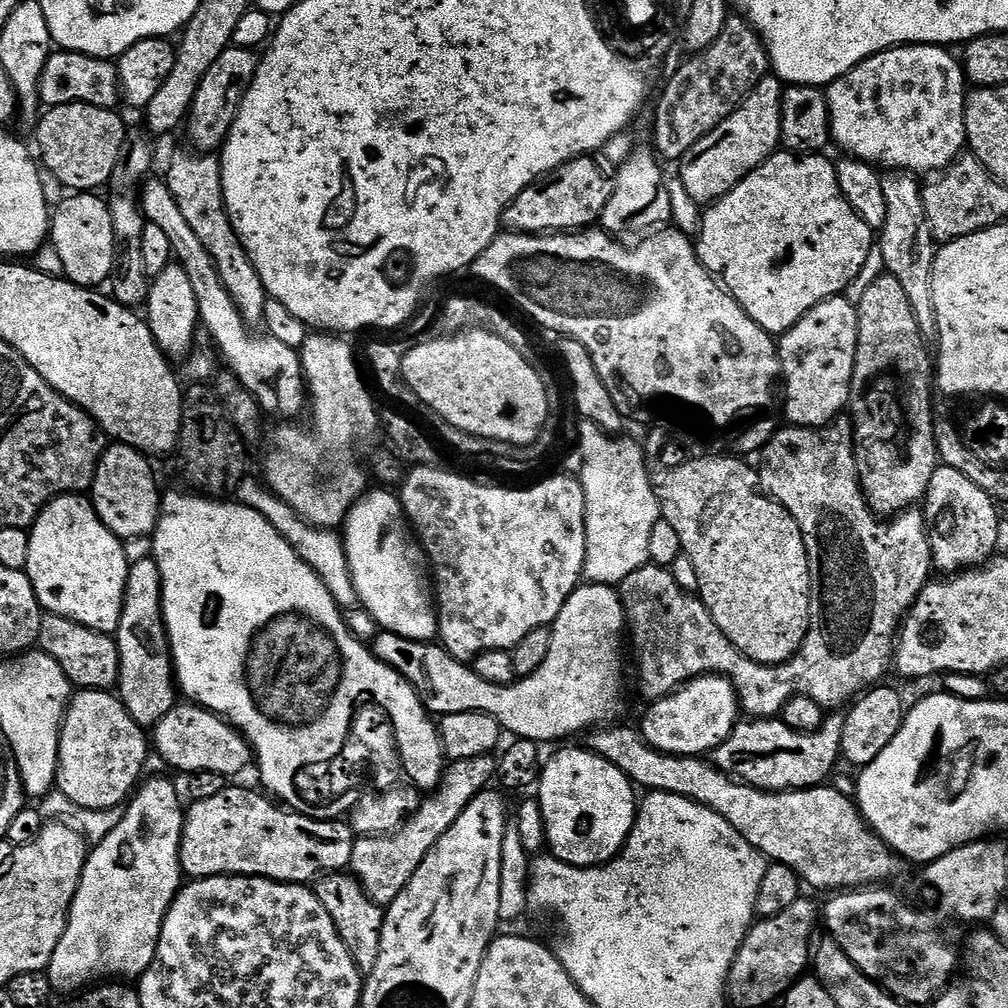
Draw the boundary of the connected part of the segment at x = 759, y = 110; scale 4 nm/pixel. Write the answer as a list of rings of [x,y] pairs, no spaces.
[[[769,74],[702,142],[690,146],[690,150],[679,161],[678,179],[686,186],[686,194],[701,206],[711,206],[722,199],[738,182],[742,182],[762,162],[775,156],[781,147],[782,102],[785,85],[779,76]]]

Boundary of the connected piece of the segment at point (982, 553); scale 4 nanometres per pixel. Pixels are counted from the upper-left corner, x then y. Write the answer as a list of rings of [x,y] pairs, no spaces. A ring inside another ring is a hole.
[[[945,466],[937,467],[934,478],[930,478],[928,494],[922,501],[924,519],[928,521],[928,537],[932,543],[932,562],[941,573],[955,574],[987,564],[998,552],[998,526],[1002,519],[1001,513],[996,513],[998,504],[993,497],[976,486],[970,478],[966,478],[959,470]]]

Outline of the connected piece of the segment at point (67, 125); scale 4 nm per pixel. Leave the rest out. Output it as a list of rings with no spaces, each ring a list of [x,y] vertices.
[[[84,103],[48,108],[37,121],[36,142],[43,167],[72,192],[94,192],[111,181],[128,126],[115,109]]]

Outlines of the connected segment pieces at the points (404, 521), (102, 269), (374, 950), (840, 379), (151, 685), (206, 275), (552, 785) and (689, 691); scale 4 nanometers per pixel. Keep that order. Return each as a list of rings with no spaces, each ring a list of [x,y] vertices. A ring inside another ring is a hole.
[[[369,490],[350,510],[342,525],[344,549],[350,562],[350,574],[354,578],[354,590],[358,590],[360,607],[369,613],[385,632],[393,632],[411,640],[435,641],[438,636],[438,608],[434,603],[434,584],[430,579],[430,565],[424,554],[424,545],[416,538],[399,495],[392,490]]]
[[[68,194],[66,196],[68,197],[57,208],[55,205],[50,216],[50,246],[58,250],[58,258],[62,258],[62,270],[67,279],[83,288],[99,289],[109,283],[114,266],[114,222],[110,218],[108,201],[104,198],[99,200],[99,195],[96,194]]]
[[[347,871],[325,874],[315,881],[314,891],[316,897],[326,906],[326,914],[334,922],[346,950],[354,958],[361,974],[367,974],[374,970],[378,962],[378,954],[382,950],[382,926],[384,925],[385,909],[373,902],[362,890],[362,886],[356,881],[356,877]]]
[[[847,295],[831,296],[829,300],[824,300],[818,306],[814,306],[802,319],[798,321],[789,332],[784,333],[778,340],[778,351],[780,353],[780,370],[782,373],[782,388],[784,384],[784,412],[788,415],[787,423],[797,428],[823,428],[835,421],[841,415],[840,412],[849,407],[852,394],[852,375],[854,374],[854,358],[856,357],[856,347],[858,346],[858,314],[856,305],[848,301]]]
[[[151,558],[135,561],[128,570],[122,618],[114,635],[120,655],[118,695],[130,718],[145,730],[165,718],[178,703],[176,673],[172,670],[172,651],[168,645],[161,602],[162,582],[156,561]]]
[[[152,178],[143,185],[142,207],[145,221],[159,226],[166,233],[166,238],[170,238],[173,257],[190,277],[190,286],[194,289],[194,298],[198,302],[203,331],[205,328],[212,335],[213,342],[220,347],[220,352],[232,367],[231,373],[240,387],[254,397],[265,413],[273,412],[276,416],[284,416],[280,418],[299,417],[296,415],[303,408],[305,411],[309,403],[299,351],[278,342],[278,338],[263,331],[253,330],[242,318],[238,306],[234,306],[234,298],[230,298],[226,286],[222,286],[214,260],[210,258],[210,254],[206,254],[206,246],[202,246],[202,241],[198,234],[194,234],[190,222],[186,222],[182,210],[178,210],[178,202],[174,202],[174,194],[170,194],[163,179]]]
[[[587,747],[564,748],[557,756],[552,756],[549,760],[547,757],[546,763],[543,765],[542,771],[538,776],[538,789],[539,788],[540,793],[538,793],[538,799],[540,802],[540,809],[542,810],[542,822],[546,822],[546,838],[548,839],[546,848],[556,859],[566,862],[570,866],[578,866],[579,868],[597,868],[600,864],[609,864],[612,859],[624,849],[624,843],[627,842],[630,830],[636,821],[638,792],[632,781],[628,779],[627,774],[622,770],[618,770],[618,766],[606,762],[606,758],[602,758],[598,753],[588,751]]]
[[[699,676],[697,680],[690,680],[681,688],[671,692],[669,696],[655,701],[652,708],[644,716],[644,721],[638,724],[640,733],[659,752],[665,752],[671,756],[699,756],[710,754],[719,744],[726,742],[726,738],[735,730],[738,717],[741,715],[740,699],[736,696],[734,686],[725,676]]]

